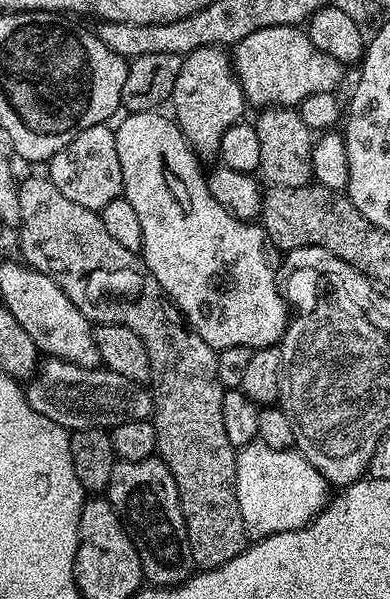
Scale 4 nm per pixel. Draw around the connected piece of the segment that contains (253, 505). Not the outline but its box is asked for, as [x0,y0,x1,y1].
[236,441,331,539]

